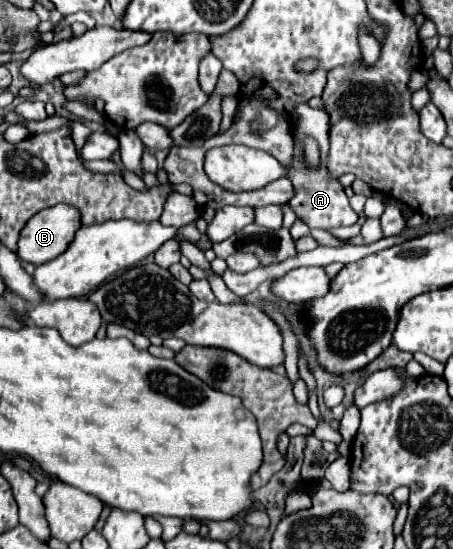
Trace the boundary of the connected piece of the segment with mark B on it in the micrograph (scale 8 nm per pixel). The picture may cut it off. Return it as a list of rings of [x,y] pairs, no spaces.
[[[61,203],[51,209],[43,209],[43,213],[31,217],[31,221],[27,221],[27,225],[23,227],[17,255],[33,265],[55,259],[65,253],[79,227],[79,209],[75,209],[73,205]]]

